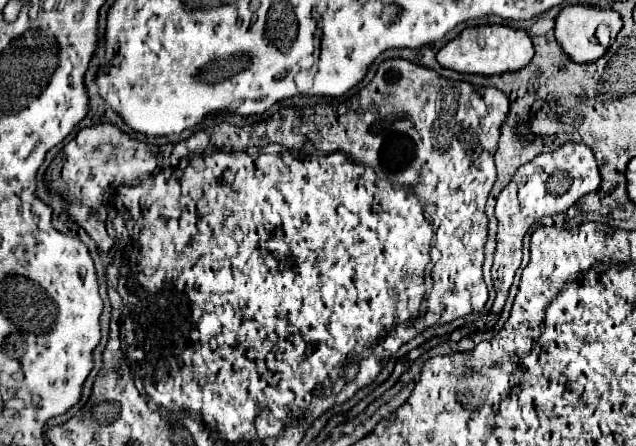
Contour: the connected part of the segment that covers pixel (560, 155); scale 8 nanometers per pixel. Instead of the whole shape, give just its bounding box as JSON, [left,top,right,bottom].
[487,144,601,330]

